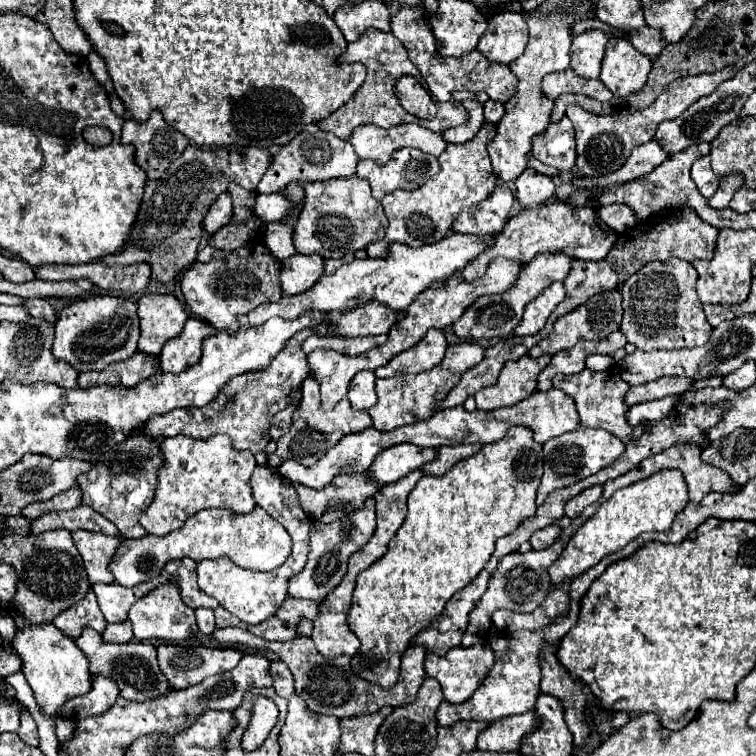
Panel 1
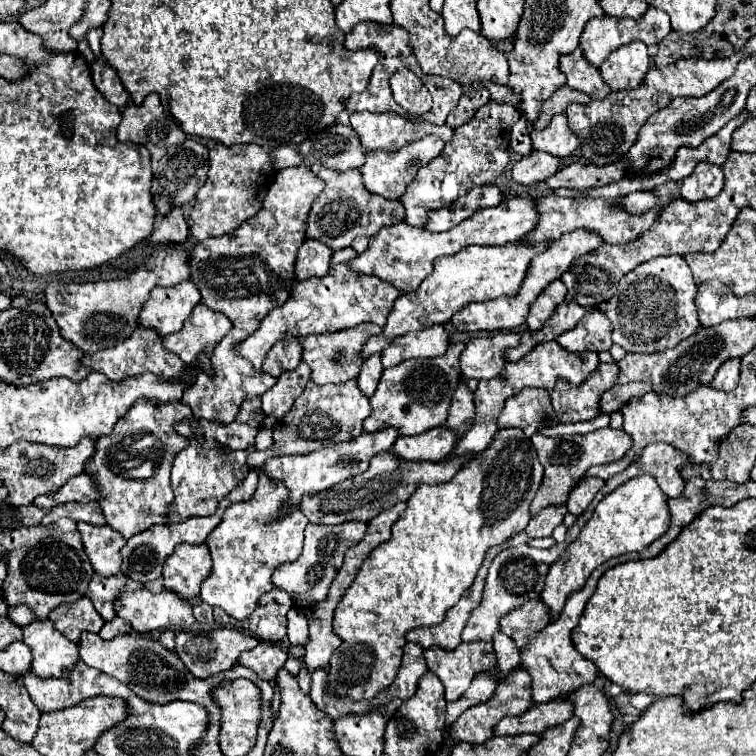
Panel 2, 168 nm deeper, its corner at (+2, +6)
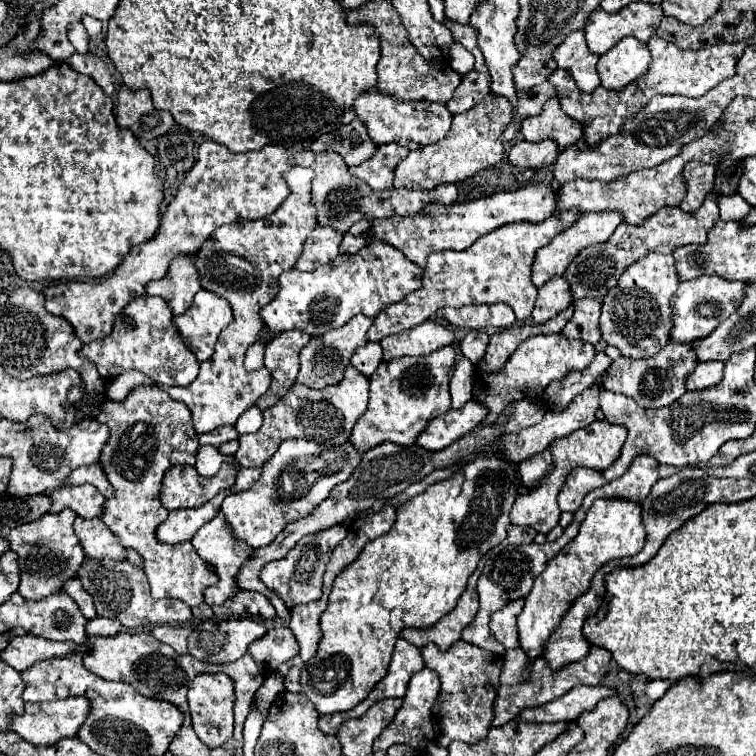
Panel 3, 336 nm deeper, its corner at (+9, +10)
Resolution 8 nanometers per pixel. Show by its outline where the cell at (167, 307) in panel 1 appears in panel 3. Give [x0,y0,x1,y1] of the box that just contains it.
[146,256,200,316]

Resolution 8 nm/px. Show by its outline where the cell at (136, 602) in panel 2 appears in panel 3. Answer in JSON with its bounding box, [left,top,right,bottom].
[78,558,192,630]

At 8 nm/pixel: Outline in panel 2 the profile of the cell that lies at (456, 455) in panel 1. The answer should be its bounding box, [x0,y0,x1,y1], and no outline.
[451,340,599,456]

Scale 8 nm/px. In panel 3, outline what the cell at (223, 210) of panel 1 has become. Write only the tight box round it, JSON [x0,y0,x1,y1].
[44,140,294,344]

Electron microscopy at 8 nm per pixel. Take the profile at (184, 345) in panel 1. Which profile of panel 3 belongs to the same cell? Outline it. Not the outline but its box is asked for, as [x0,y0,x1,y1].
[174,290,232,362]

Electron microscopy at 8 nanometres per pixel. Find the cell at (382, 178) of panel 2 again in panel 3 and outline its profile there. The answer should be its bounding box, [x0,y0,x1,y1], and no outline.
[350,146,408,190]

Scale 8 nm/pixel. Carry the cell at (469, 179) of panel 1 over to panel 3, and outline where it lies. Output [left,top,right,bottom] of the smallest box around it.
[394,94,512,190]

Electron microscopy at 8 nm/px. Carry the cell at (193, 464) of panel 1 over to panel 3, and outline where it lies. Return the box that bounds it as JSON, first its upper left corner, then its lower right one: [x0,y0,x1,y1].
[162,462,236,510]

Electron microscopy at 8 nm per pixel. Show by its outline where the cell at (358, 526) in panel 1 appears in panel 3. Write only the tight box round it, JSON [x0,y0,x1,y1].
[262,524,348,608]

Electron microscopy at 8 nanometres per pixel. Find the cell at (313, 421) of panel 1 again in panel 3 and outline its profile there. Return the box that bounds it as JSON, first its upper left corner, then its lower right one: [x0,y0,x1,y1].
[234,366,368,468]

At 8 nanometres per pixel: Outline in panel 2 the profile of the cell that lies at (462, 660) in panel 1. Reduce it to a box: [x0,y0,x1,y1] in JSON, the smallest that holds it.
[425,642,497,702]

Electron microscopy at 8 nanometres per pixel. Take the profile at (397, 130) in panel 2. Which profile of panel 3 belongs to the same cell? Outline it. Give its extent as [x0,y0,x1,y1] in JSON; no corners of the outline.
[354,92,452,150]

